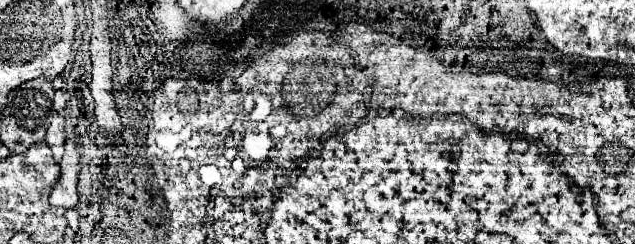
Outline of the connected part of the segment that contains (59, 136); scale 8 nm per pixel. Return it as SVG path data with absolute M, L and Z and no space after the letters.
M54 114L44 140L46 140L46 144L52 150L54 162L60 162L60 158L64 154L64 140L66 140L66 136L64 136L64 118L60 118L58 114Z

